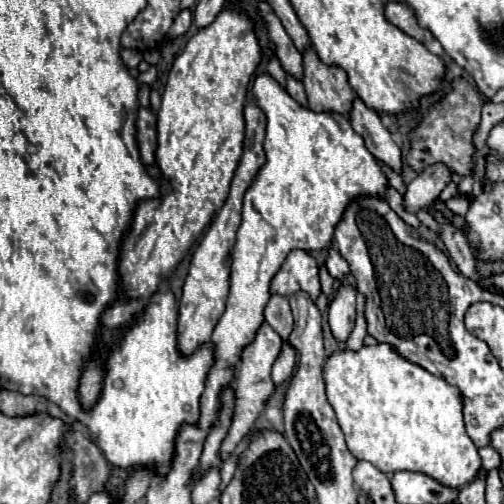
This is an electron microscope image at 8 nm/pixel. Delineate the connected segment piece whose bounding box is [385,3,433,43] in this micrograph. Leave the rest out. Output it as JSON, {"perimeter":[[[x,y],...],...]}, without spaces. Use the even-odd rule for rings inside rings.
{"perimeter":[[[387,3],[385,5],[385,15],[389,17],[389,21],[399,27],[401,31],[405,31],[409,37],[421,41],[421,43],[429,43],[433,39],[433,35],[427,29],[421,29],[417,23],[417,17],[413,13],[413,9],[405,3]]]}

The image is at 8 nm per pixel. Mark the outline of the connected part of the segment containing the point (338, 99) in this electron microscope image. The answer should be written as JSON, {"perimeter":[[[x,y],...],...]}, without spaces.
{"perimeter":[[[313,49],[303,53],[303,85],[309,99],[309,109],[315,113],[341,113],[349,119],[349,105],[357,97],[347,81],[347,73],[339,67],[321,63]]]}

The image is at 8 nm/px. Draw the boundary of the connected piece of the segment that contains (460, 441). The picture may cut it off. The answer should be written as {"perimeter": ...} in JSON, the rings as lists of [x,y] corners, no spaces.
{"perimeter":[[[365,345],[357,353],[349,349],[337,351],[325,361],[323,375],[327,401],[335,409],[349,451],[359,461],[369,461],[383,473],[419,471],[433,477],[441,485],[449,485],[451,489],[461,489],[463,485],[475,481],[477,473],[483,471],[477,447],[465,431],[463,401],[459,389],[449,385],[445,379],[431,375],[423,367],[399,357],[391,345]]]}

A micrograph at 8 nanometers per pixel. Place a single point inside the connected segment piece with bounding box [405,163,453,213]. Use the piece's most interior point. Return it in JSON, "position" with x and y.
{"position":[430,183]}

